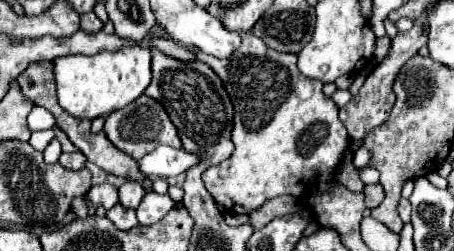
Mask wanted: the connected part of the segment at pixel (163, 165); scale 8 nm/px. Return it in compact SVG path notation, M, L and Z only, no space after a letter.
M157 146L139 160L139 170L149 178L171 178L195 166L197 162L197 156L185 152L183 148L175 150L171 146Z

